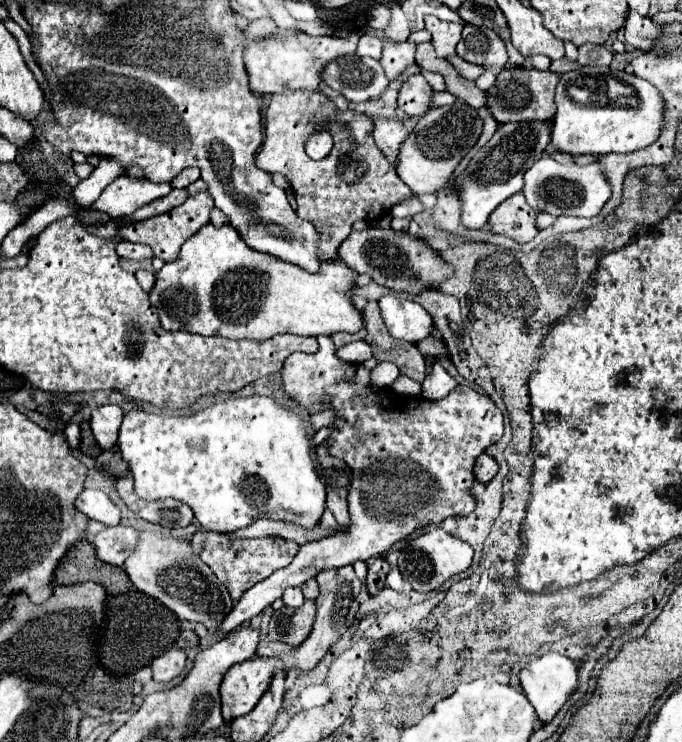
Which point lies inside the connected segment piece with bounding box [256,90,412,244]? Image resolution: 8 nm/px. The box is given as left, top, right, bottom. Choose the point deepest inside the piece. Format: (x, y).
(332, 204)

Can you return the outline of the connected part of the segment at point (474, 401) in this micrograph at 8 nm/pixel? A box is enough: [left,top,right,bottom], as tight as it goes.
[216,336,504,634]

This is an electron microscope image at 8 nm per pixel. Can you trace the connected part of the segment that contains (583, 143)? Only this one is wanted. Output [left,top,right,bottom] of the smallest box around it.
[552,66,664,154]

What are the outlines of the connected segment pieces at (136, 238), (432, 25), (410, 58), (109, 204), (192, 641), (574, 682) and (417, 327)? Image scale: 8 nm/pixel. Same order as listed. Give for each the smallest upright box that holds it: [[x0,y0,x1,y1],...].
[[120,190,214,262],[424,16,462,56],[380,40,416,82],[90,174,172,218],[178,630,198,648],[518,650,578,722],[378,296,432,342]]

